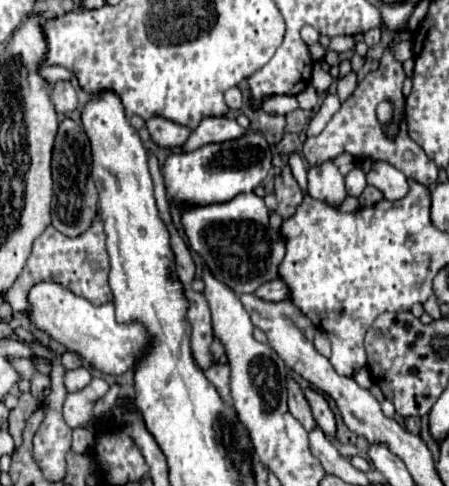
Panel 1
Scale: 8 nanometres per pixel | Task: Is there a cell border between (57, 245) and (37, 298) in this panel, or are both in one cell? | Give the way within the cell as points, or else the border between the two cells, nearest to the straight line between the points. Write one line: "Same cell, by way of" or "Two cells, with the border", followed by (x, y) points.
Two cells, with the border (25, 313), (28, 309), (27, 295), (29, 289), (37, 281), (53, 280), (59, 282), (66, 288), (69, 288), (74, 294), (81, 296)

